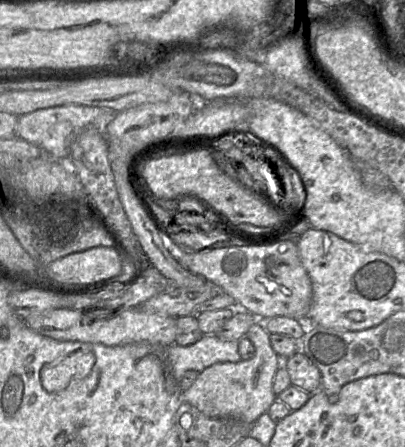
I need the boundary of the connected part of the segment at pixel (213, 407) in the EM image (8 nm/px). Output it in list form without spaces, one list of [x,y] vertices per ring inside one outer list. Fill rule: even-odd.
[[[257,320],[246,336],[255,347],[251,359],[236,363],[216,363],[201,371],[192,386],[182,392],[182,402],[187,402],[211,418],[230,418],[250,424],[268,411],[277,399],[273,391],[273,381],[282,359],[273,350],[269,333],[263,327],[263,321]]]

